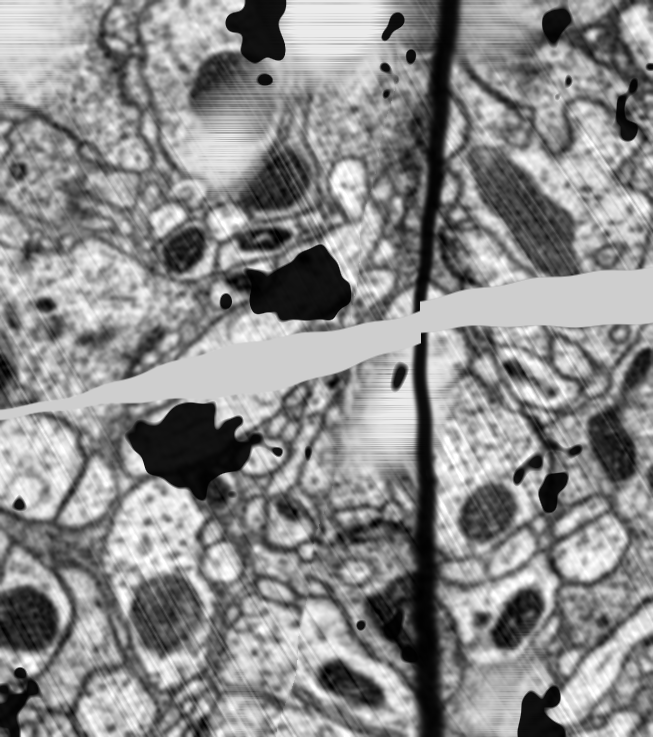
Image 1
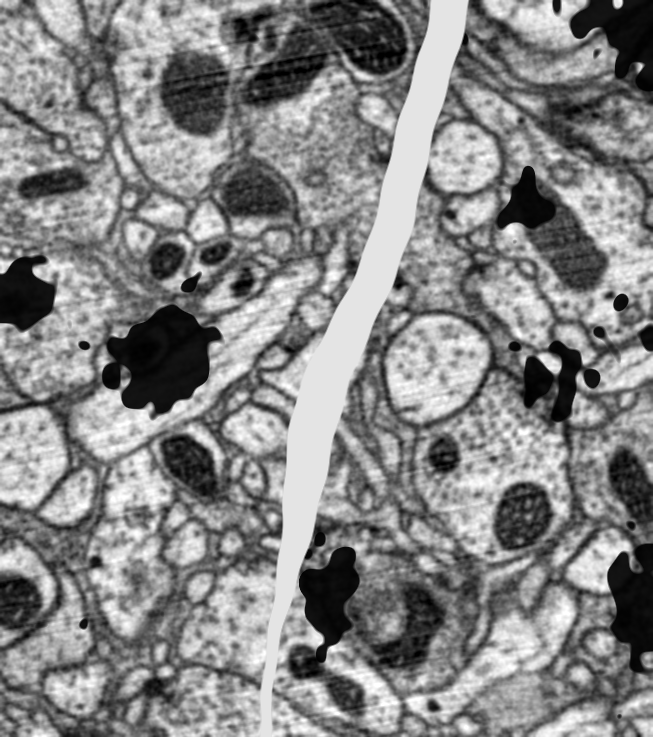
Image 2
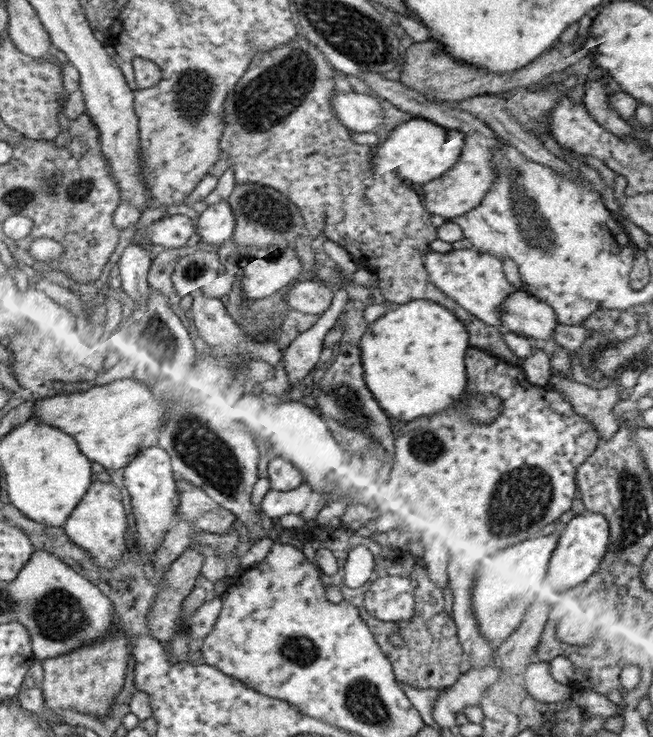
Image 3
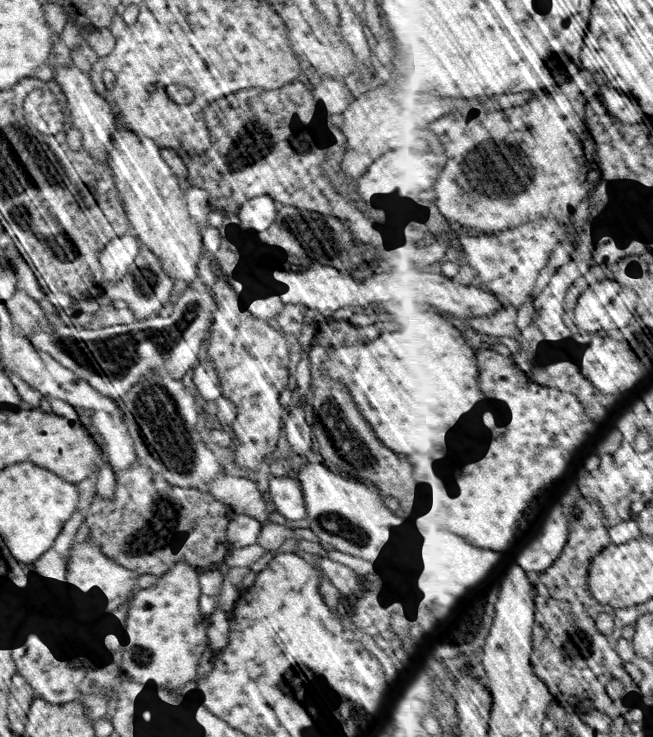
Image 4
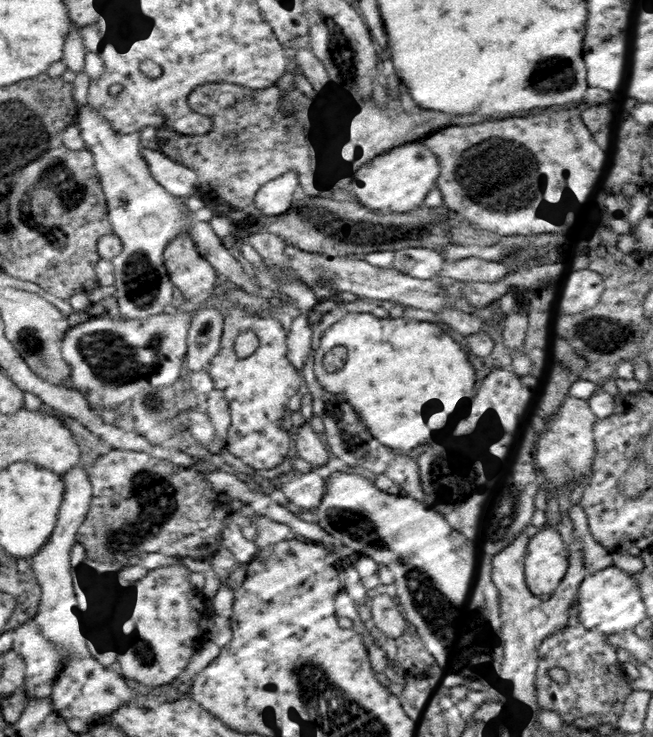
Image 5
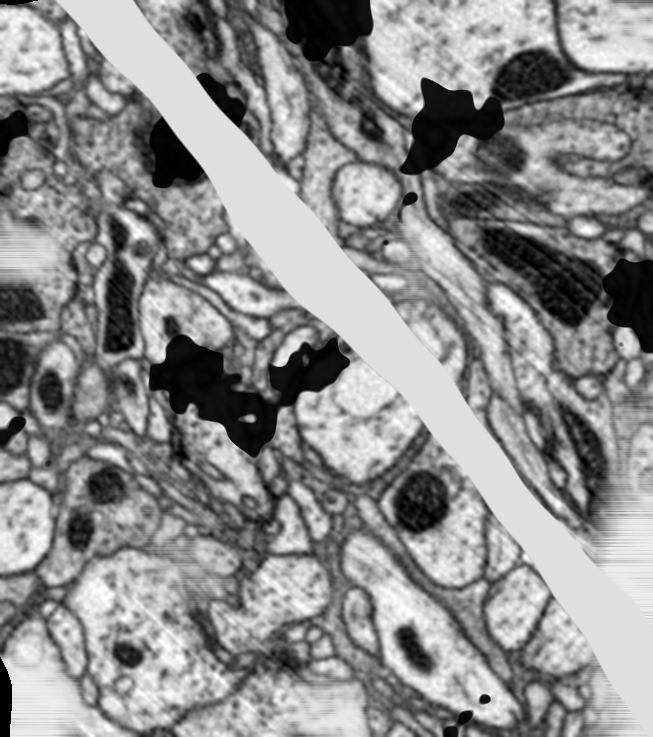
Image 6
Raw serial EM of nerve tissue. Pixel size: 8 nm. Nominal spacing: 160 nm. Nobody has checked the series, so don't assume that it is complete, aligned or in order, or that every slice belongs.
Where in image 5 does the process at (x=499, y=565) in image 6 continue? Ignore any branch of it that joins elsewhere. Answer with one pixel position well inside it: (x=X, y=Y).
(x=525, y=621)

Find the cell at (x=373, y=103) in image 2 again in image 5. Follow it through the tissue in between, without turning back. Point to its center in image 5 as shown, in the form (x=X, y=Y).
(x=316, y=72)

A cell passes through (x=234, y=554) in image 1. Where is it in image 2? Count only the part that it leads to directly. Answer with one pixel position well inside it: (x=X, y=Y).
(x=189, y=545)

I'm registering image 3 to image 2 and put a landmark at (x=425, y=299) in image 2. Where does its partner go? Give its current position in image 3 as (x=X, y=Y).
(x=408, y=285)

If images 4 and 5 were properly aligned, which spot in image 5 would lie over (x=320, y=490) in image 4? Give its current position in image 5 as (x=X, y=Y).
(x=325, y=477)

